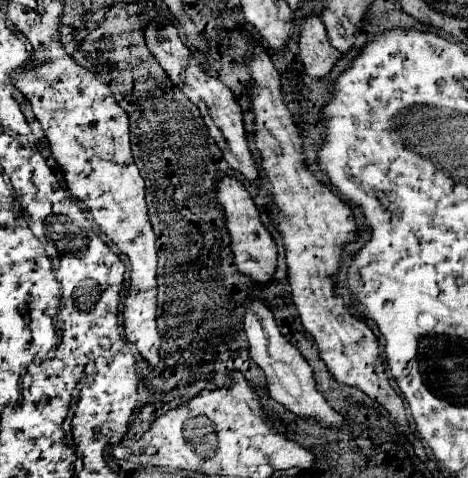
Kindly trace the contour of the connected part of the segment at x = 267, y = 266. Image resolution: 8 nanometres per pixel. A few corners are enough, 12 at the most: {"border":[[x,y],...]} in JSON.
{"border":[[231,177],[217,181],[237,269],[273,281],[277,243]]}

